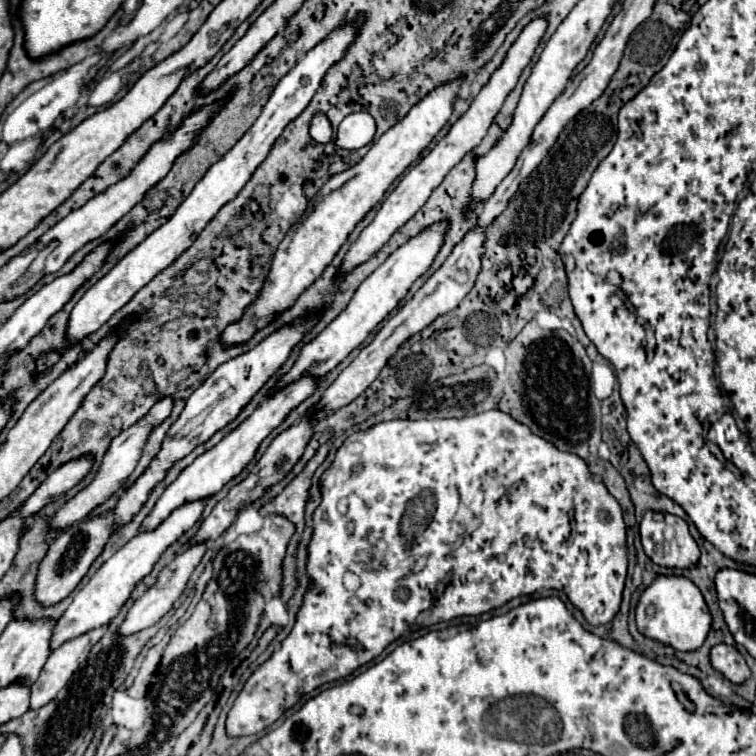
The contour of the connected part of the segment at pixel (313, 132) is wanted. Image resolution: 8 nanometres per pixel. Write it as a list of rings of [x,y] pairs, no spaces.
[[[318,114],[314,116],[312,124],[310,124],[310,136],[316,140],[316,142],[332,142],[332,128],[330,128],[330,122],[326,120],[326,116]]]

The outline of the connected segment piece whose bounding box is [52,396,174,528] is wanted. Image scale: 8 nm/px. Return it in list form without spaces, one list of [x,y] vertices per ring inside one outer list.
[[[162,396],[162,400],[158,400],[158,402],[154,404],[154,408],[150,408],[150,412],[148,412],[142,420],[138,420],[138,424],[132,424],[126,432],[120,432],[120,436],[116,436],[116,438],[112,440],[112,444],[110,444],[110,448],[108,448],[108,452],[106,452],[106,456],[104,456],[104,462],[102,462],[102,466],[100,466],[100,470],[98,470],[94,482],[92,482],[88,488],[84,488],[78,496],[74,496],[68,504],[64,504],[64,506],[54,514],[52,524],[54,524],[56,528],[70,528],[70,526],[78,524],[80,520],[84,520],[84,518],[88,516],[88,512],[90,512],[94,506],[98,506],[100,502],[108,500],[108,498],[124,484],[124,480],[126,480],[126,478],[132,474],[132,470],[136,468],[136,464],[138,464],[138,460],[140,460],[140,456],[142,456],[142,448],[144,448],[144,444],[146,444],[150,432],[152,432],[154,428],[158,428],[158,426],[170,416],[172,406],[174,406],[174,400],[170,400],[170,396]]]

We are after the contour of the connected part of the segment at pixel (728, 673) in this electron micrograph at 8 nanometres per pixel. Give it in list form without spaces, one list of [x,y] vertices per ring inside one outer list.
[[[716,644],[712,648],[710,660],[712,660],[712,666],[734,684],[740,684],[750,676],[750,668],[736,646]]]

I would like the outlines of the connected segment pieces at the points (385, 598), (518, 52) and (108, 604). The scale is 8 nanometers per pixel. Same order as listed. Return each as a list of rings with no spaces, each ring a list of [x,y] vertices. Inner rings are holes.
[[[488,410],[476,416],[466,416],[466,418],[438,418],[438,420],[392,420],[392,422],[382,422],[372,426],[366,432],[356,432],[352,436],[346,438],[346,442],[342,444],[342,448],[336,452],[336,460],[332,462],[332,466],[322,474],[320,478],[320,486],[322,486],[322,504],[318,506],[318,510],[314,512],[314,534],[312,540],[308,544],[308,574],[312,578],[312,586],[304,596],[304,606],[300,608],[298,616],[296,616],[296,624],[290,632],[290,636],[282,642],[282,646],[272,654],[272,658],[268,662],[264,662],[244,684],[240,696],[236,698],[228,720],[226,720],[226,732],[228,736],[248,736],[248,734],[258,734],[262,732],[266,726],[274,724],[284,710],[292,708],[296,704],[296,700],[302,694],[312,692],[314,688],[326,684],[326,682],[334,682],[340,680],[348,674],[352,674],[358,666],[370,662],[372,658],[380,656],[382,650],[394,642],[396,638],[400,638],[402,634],[410,632],[414,628],[414,624],[418,622],[418,626],[424,626],[424,616],[430,612],[430,608],[436,604],[438,598],[438,586],[442,580],[446,580],[446,622],[456,618],[456,616],[478,616],[484,614],[492,608],[500,608],[502,604],[506,604],[508,600],[520,596],[520,594],[532,594],[536,590],[542,588],[554,588],[554,590],[562,590],[568,594],[568,600],[584,614],[588,624],[606,624],[614,618],[614,614],[620,608],[622,602],[622,590],[624,590],[624,580],[626,580],[626,568],[628,568],[628,556],[626,556],[626,526],[622,520],[622,510],[620,504],[616,502],[616,498],[606,490],[606,486],[602,482],[594,482],[594,478],[588,472],[588,466],[582,458],[570,454],[570,452],[560,452],[554,444],[542,440],[540,436],[532,434],[530,428],[526,428],[524,424],[516,422],[514,418],[510,418],[508,414],[500,412],[500,410]],[[460,500],[466,508],[472,510],[472,514],[476,518],[480,518],[480,530],[472,532],[470,536],[466,534],[466,526],[454,520],[454,510],[458,510]],[[410,552],[414,552],[414,556],[426,556],[426,568],[422,568],[422,572],[414,570],[414,572],[398,572],[398,568],[402,568],[402,556],[410,556]],[[346,572],[354,572],[360,576],[362,584],[358,590],[350,592],[346,590],[342,578]]]
[[[538,16],[538,18],[534,18],[530,24],[524,26],[524,30],[522,30],[520,36],[516,38],[516,42],[510,46],[510,50],[508,50],[504,62],[502,62],[500,68],[490,76],[490,80],[488,80],[486,86],[478,92],[478,96],[472,100],[470,108],[450,126],[448,134],[430,150],[428,156],[424,156],[420,162],[416,162],[414,166],[410,166],[408,176],[404,174],[402,180],[400,180],[400,184],[398,184],[398,186],[390,192],[390,196],[382,202],[382,206],[380,206],[376,218],[372,220],[372,224],[366,226],[366,228],[362,230],[360,238],[350,246],[350,250],[348,250],[348,254],[346,254],[344,262],[342,262],[340,272],[348,272],[348,270],[356,268],[358,264],[366,262],[376,250],[380,250],[380,248],[390,240],[390,236],[392,236],[402,224],[406,224],[406,222],[426,204],[426,200],[430,198],[430,194],[434,192],[434,188],[438,188],[438,184],[444,180],[444,176],[450,172],[450,168],[454,168],[472,148],[476,148],[476,146],[482,142],[482,138],[486,136],[490,124],[494,122],[496,114],[500,112],[500,108],[502,108],[506,96],[514,90],[514,86],[516,86],[516,82],[518,82],[522,70],[530,64],[530,60],[532,60],[532,56],[534,56],[534,50],[538,48],[542,36],[546,34],[546,28],[548,28],[548,18],[546,18],[546,16]]]
[[[192,500],[190,504],[182,504],[182,508],[176,508],[174,512],[170,512],[170,516],[166,516],[166,520],[162,520],[162,524],[158,524],[158,528],[154,528],[154,532],[140,532],[128,544],[124,544],[110,560],[106,560],[100,566],[100,570],[90,578],[90,582],[74,596],[70,608],[58,618],[50,648],[54,650],[70,638],[76,638],[88,630],[108,624],[120,612],[120,608],[126,604],[134,586],[152,572],[154,564],[162,558],[166,548],[170,544],[174,544],[184,532],[188,532],[200,520],[204,508],[206,508],[206,500]]]

